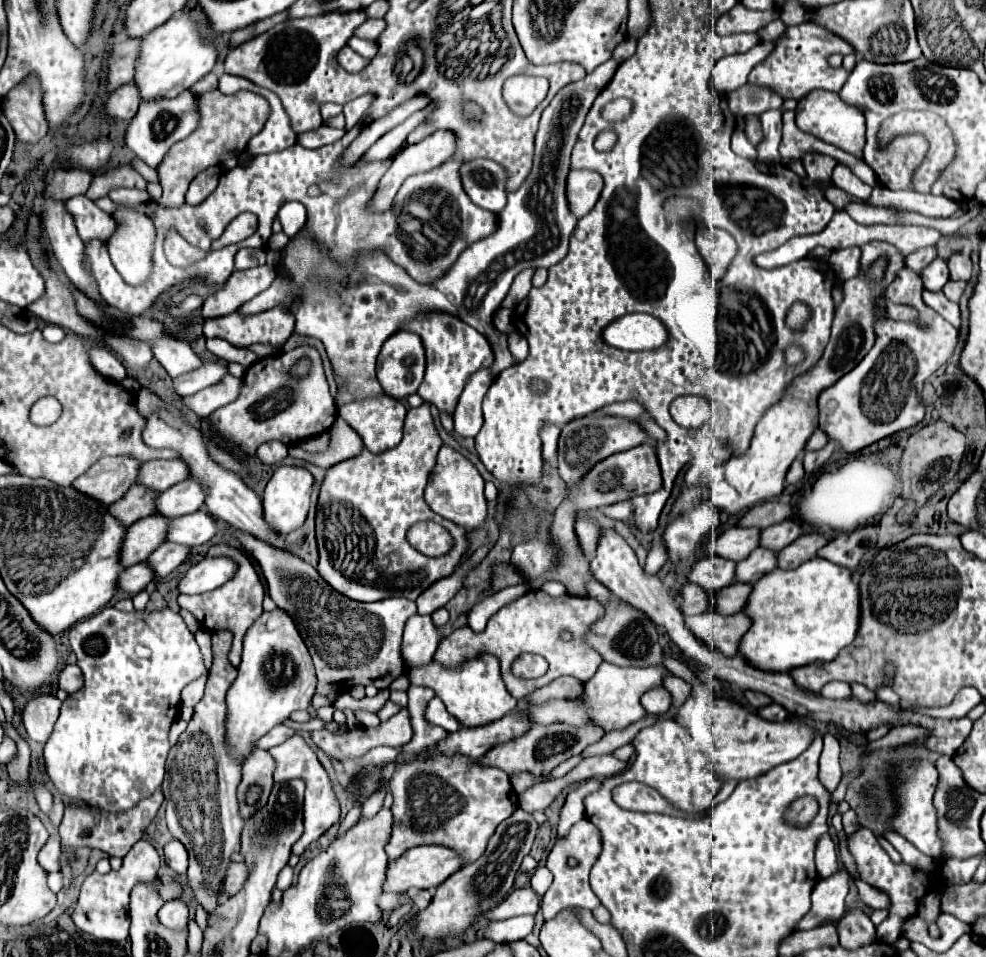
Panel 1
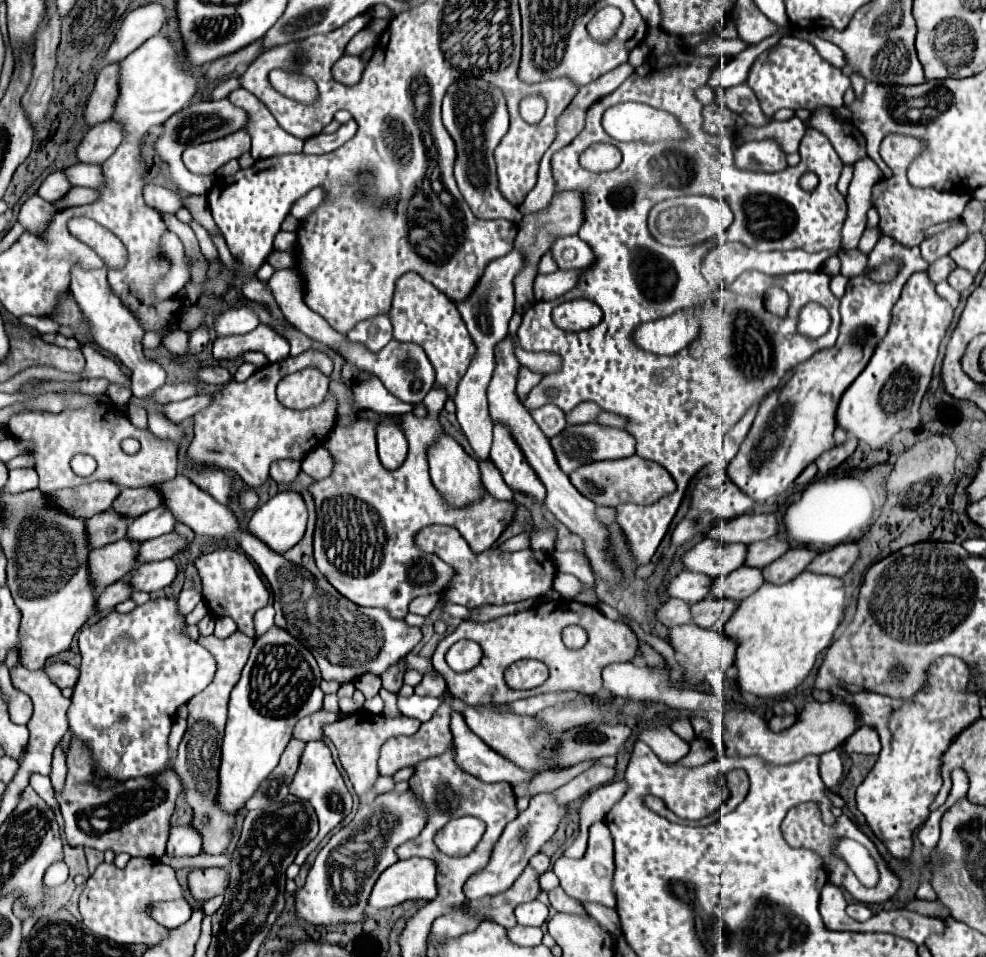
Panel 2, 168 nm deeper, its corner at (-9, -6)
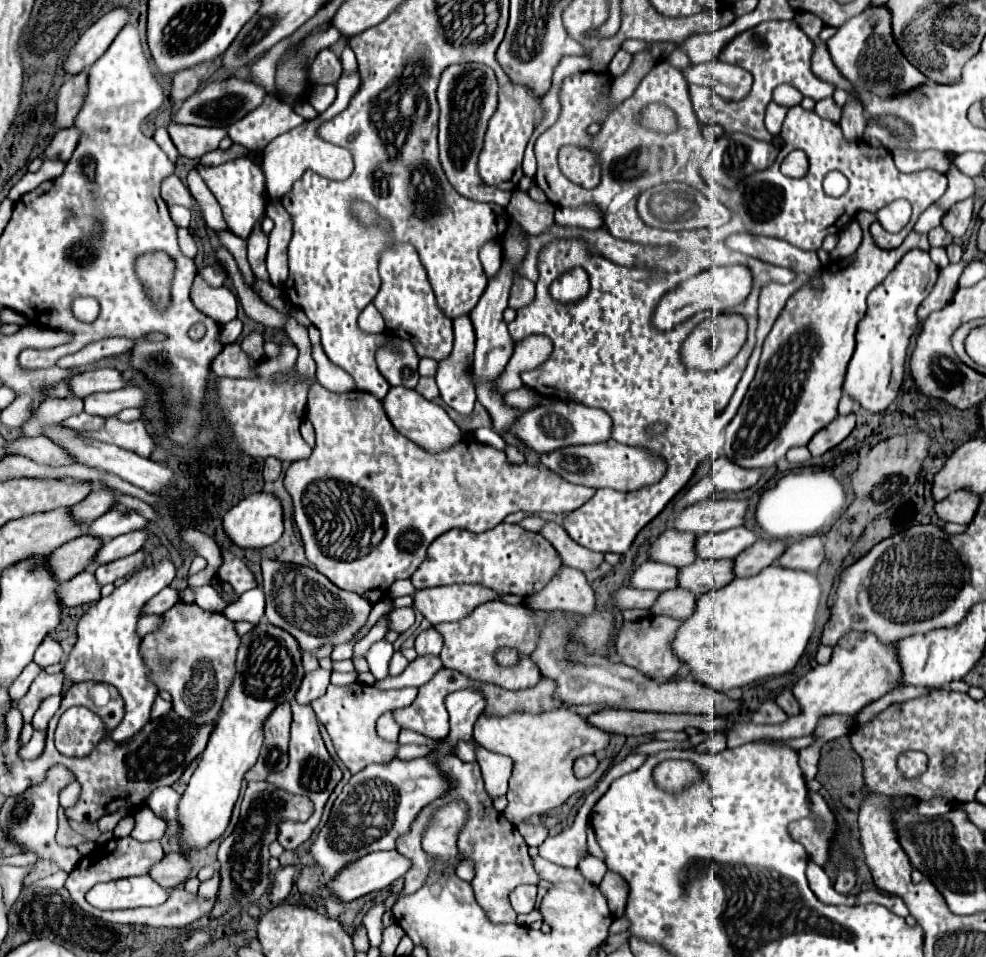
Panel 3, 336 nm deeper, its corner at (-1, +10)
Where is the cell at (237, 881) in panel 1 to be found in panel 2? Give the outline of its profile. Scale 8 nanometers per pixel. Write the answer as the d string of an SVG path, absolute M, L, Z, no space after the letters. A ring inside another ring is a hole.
M226 868L192 870L188 876L188 888L190 894L200 902L224 894L224 890L228 888L228 870Z

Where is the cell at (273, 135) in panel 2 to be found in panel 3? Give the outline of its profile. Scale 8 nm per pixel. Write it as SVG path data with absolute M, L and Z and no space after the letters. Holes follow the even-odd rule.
M268 94L256 110L228 128L228 136L248 150L264 150L276 136L290 132L304 122L306 120L298 116L292 106Z

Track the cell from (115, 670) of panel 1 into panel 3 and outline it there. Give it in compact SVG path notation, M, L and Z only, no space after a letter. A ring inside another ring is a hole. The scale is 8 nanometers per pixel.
M168 558L160 560L154 566L148 568L144 566L136 570L108 598L102 598L100 602L92 604L90 610L78 622L78 642L64 664L64 674L66 680L72 684L86 682L86 680L106 682L120 692L124 700L124 718L114 730L108 732L108 736L114 742L124 742L132 738L150 720L150 708L158 690L148 680L148 670L138 652L140 638L136 636L136 622L140 618L140 610L146 604L146 600L156 596L162 588L170 586L174 576L176 576L176 568Z

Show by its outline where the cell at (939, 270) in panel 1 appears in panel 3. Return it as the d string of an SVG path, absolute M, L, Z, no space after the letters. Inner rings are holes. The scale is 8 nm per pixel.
M942 226L928 232L928 240L930 240L930 246L948 246L948 244L952 244L952 236L948 236L948 232L944 232Z

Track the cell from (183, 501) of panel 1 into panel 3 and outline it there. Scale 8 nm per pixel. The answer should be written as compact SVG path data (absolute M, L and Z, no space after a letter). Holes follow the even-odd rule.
M120 506L118 510L110 510L106 514L102 514L98 520L94 520L86 534L88 536L94 536L94 538L100 538L102 542L104 540L110 540L114 536L120 536L120 534L126 534L126 532L132 532L132 530L142 530L146 526L146 518L128 510L126 506Z

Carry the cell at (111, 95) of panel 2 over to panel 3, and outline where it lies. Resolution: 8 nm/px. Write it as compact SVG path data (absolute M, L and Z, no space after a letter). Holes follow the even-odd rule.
M86 72L72 76L62 84L56 96L56 116L54 116L56 128L70 128L74 124L74 118L82 108L84 94L86 94Z

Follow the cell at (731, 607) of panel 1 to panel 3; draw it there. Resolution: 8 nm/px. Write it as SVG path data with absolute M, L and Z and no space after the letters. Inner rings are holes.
M674 588L662 592L656 604L652 604L650 612L660 616L672 616L676 620L686 620L692 616L694 608L696 608L696 596L684 588Z

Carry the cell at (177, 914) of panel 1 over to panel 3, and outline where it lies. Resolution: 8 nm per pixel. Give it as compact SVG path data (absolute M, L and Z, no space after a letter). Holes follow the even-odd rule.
M148 876L124 878L106 884L96 884L86 900L100 910L122 910L140 906L160 906L168 898L168 890L160 888Z

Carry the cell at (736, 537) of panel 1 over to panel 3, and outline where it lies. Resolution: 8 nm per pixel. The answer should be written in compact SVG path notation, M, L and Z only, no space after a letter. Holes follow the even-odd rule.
M666 530L650 544L648 558L654 562L684 568L696 560L694 540L696 540L696 536L692 536L688 532Z

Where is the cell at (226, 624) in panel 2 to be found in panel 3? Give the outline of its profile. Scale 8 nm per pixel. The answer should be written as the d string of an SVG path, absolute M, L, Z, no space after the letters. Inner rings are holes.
M206 584L206 586L200 586L200 588L194 588L194 586L190 586L190 590L194 592L194 602L200 606L200 608L204 608L204 610L212 610L212 612L222 612L228 604L220 598L220 594L210 586L210 584Z

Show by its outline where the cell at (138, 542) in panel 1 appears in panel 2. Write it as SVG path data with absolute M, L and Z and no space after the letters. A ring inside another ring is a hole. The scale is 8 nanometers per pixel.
M124 538L104 548L96 548L90 552L90 572L92 582L102 590L112 582L128 576L138 564L138 548L140 544L132 544L132 540Z

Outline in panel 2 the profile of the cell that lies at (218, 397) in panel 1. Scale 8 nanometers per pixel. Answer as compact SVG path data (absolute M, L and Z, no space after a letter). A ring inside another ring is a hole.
M198 394L188 400L182 400L182 402L170 402L168 406L162 408L162 412L174 422L182 422L182 420L194 416L196 412L208 408L208 404L212 404L212 400L214 400L214 394Z

